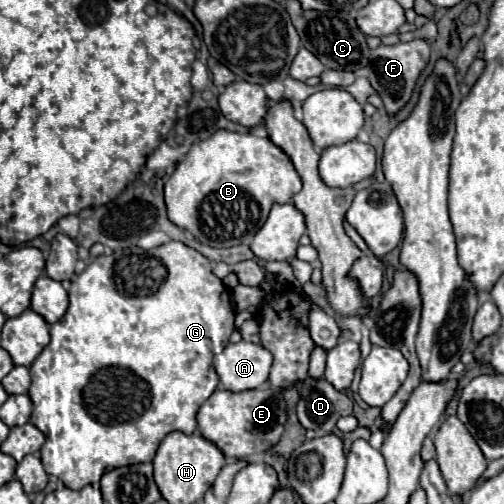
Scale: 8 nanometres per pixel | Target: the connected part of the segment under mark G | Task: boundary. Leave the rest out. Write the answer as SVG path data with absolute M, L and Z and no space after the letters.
M168 241L168 243L148 249L148 251L140 249L140 247L132 247L132 249L126 249L126 253L122 253L120 257L100 255L84 269L84 273L80 273L72 281L68 295L70 295L70 305L68 305L66 315L58 323L50 325L50 343L30 365L32 385L30 385L28 395L34 403L30 423L46 435L46 443L42 445L42 451L40 451L42 465L44 465L46 473L58 477L68 489L82 489L86 485L100 483L100 477L110 469L152 461L160 441L168 433L182 431L186 435L192 435L196 431L196 413L198 413L200 405L218 387L218 375L214 371L212 359L214 359L214 355L218 355L224 349L226 341L230 339L230 335L234 331L234 309L230 303L230 291L212 273L210 261L202 253L198 253L196 249L192 249L180 241Z

